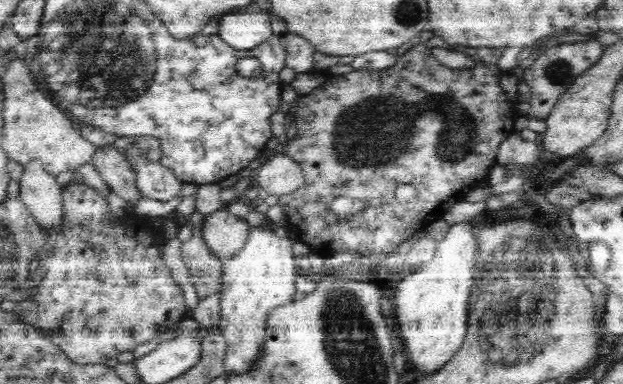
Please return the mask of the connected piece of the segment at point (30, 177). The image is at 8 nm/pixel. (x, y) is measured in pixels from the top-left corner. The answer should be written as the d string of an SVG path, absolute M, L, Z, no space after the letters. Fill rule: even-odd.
M34 160L24 167L20 178L20 199L43 230L57 230L61 225L63 200L61 186L43 168L43 163Z

